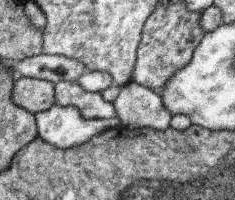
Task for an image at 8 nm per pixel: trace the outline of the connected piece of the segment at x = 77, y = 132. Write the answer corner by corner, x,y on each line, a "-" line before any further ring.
53,102
46,110
34,113
37,136
42,141
52,145
52,148
60,150
74,149
90,137
99,135
105,130
115,126
112,118
108,119
87,119
84,118
75,106
60,106

